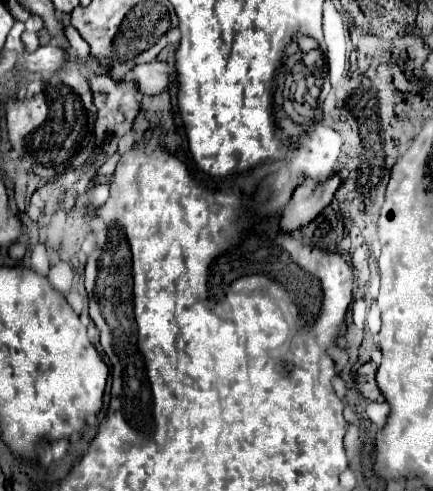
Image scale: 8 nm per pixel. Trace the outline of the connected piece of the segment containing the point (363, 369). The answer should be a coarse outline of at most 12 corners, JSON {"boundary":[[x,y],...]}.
{"boundary":[[361,365],[355,375],[355,387],[369,401],[383,399],[375,383],[377,365]]}

